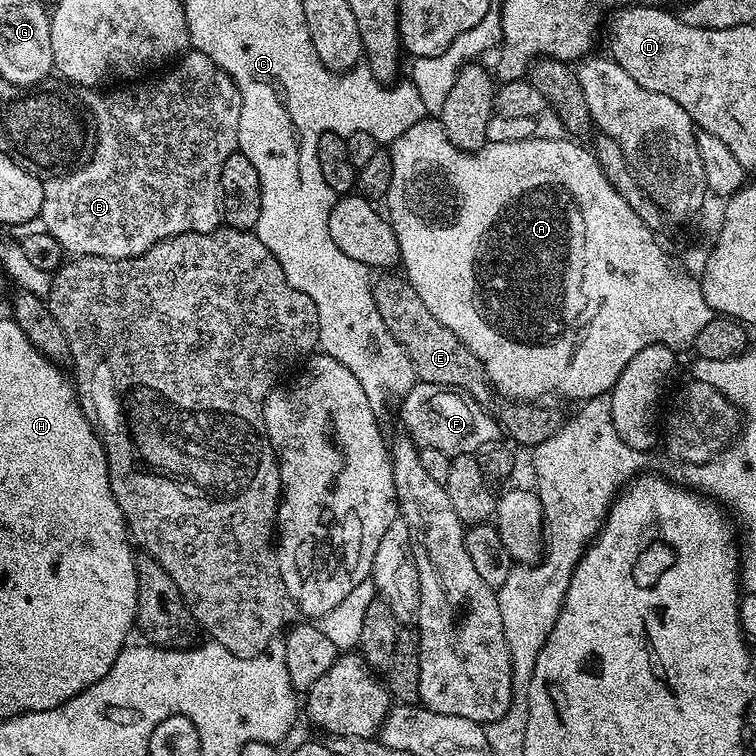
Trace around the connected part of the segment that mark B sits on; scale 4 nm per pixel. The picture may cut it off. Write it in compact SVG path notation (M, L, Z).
M195 50L181 55L158 82L142 80L116 90L93 90L89 95L95 122L96 149L86 164L64 176L44 180L43 227L59 240L65 253L111 260L136 257L150 246L178 234L208 233L219 227L222 165L239 144L241 98L237 86L212 59Z

